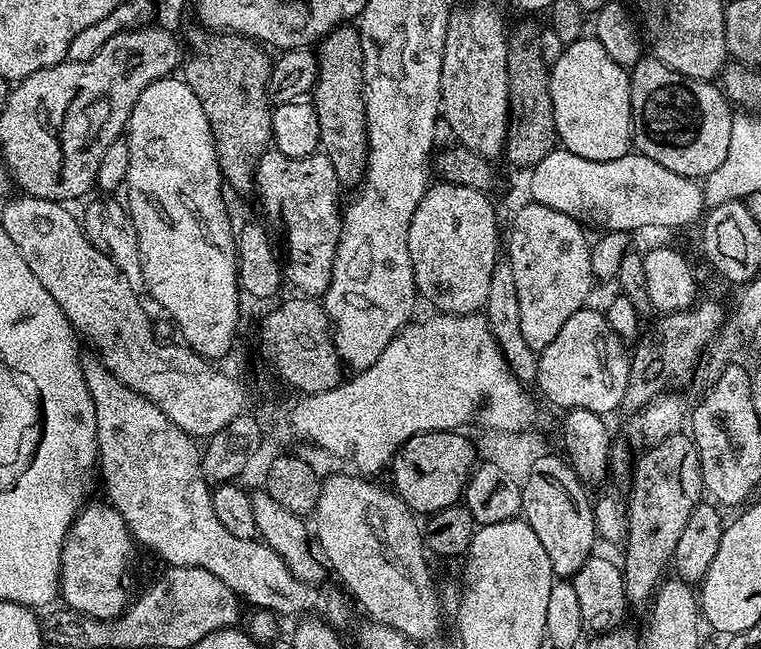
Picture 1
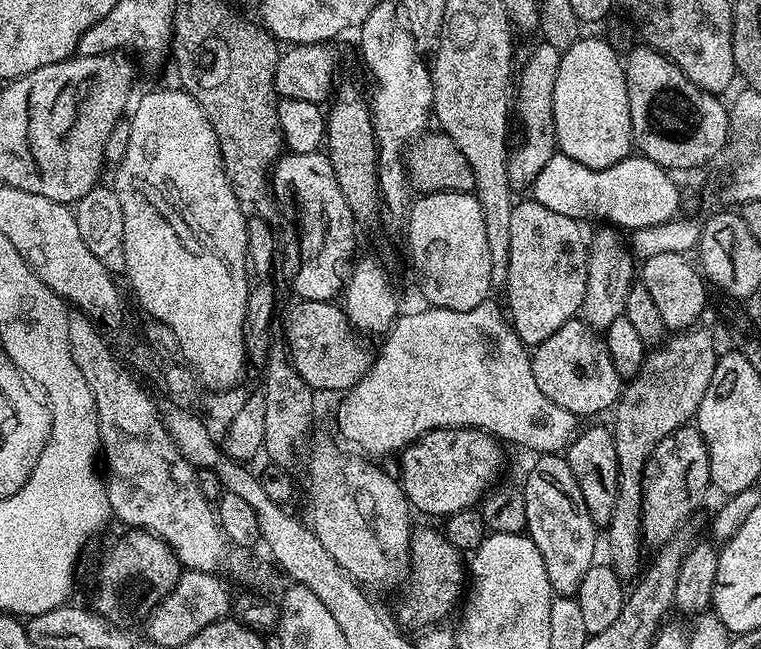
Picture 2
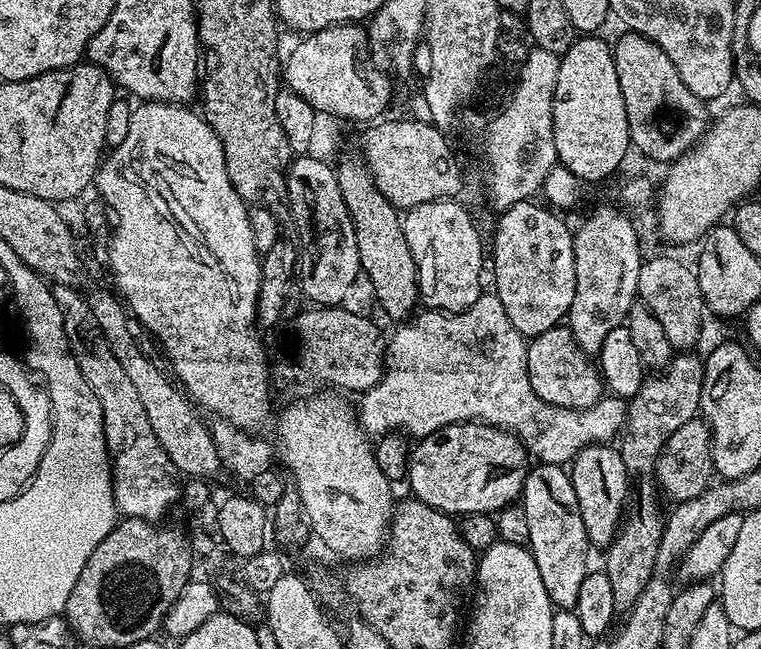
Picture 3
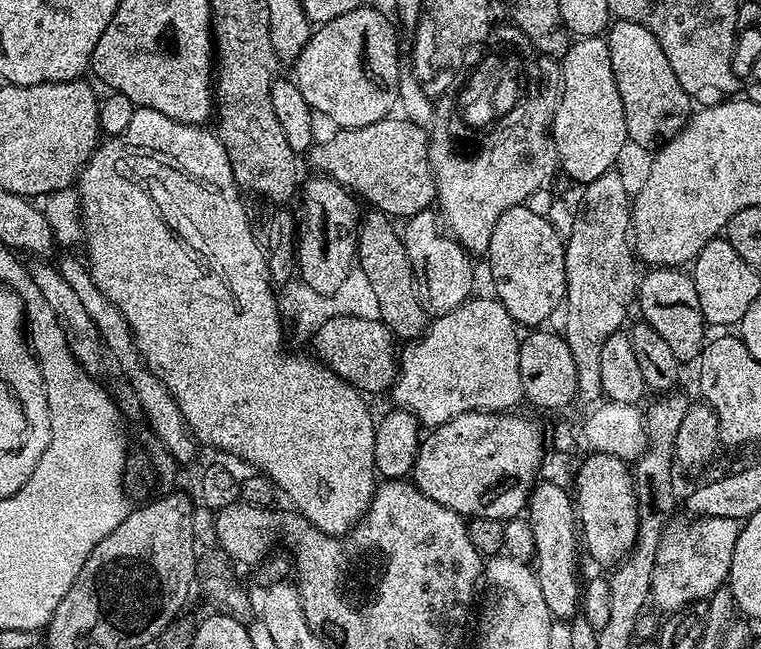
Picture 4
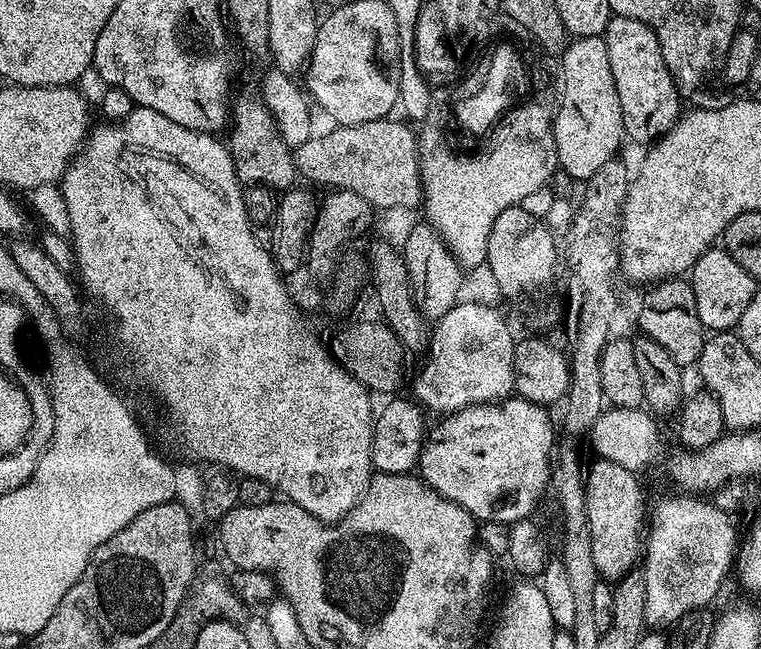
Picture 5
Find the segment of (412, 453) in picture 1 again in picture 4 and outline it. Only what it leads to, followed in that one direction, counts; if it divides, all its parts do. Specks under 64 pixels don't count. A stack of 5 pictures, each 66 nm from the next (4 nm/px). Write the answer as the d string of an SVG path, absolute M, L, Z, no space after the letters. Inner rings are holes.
M467 412L435 425L429 431L432 433L421 439L410 473L416 488L465 518L477 516L503 522L521 515L541 475L544 436L530 417L518 413Z

